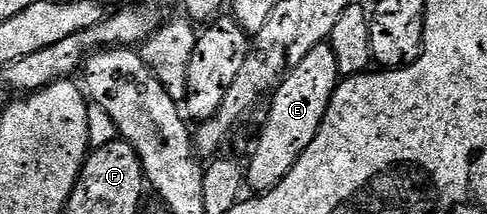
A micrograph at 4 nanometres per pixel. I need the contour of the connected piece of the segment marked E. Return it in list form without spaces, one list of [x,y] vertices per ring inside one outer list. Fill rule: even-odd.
[[[330,42],[318,43],[288,70],[281,86],[270,96],[271,116],[267,119],[267,128],[259,139],[259,148],[251,164],[248,162],[245,167],[245,183],[250,190],[251,187],[255,190],[252,192],[271,191],[281,185],[281,181],[285,181],[289,169],[293,169],[305,149],[313,145],[329,109],[329,101],[340,82],[337,53],[331,48]]]

